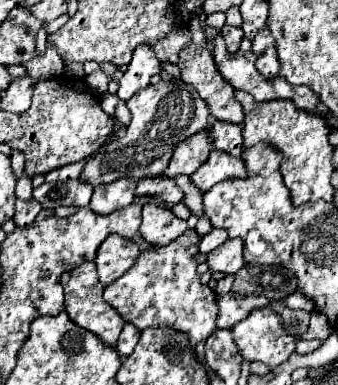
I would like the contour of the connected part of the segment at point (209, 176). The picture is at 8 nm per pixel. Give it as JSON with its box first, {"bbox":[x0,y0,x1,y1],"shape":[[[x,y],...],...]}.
{"bbox":[191,151,245,193],"shape":[[[213,151],[209,159],[191,175],[191,183],[199,187],[203,193],[209,191],[215,183],[225,179],[245,179],[245,161],[241,157],[233,157],[225,151]]]}

